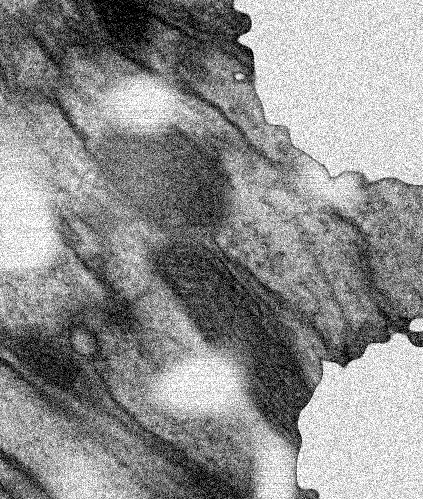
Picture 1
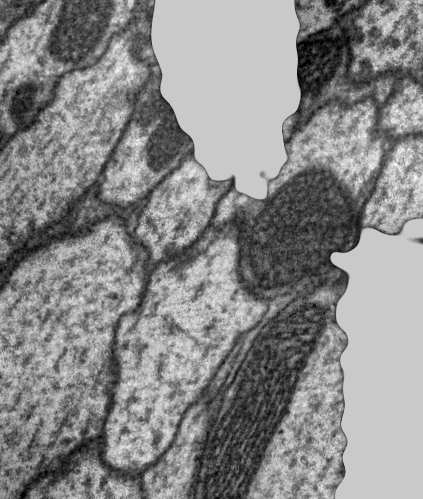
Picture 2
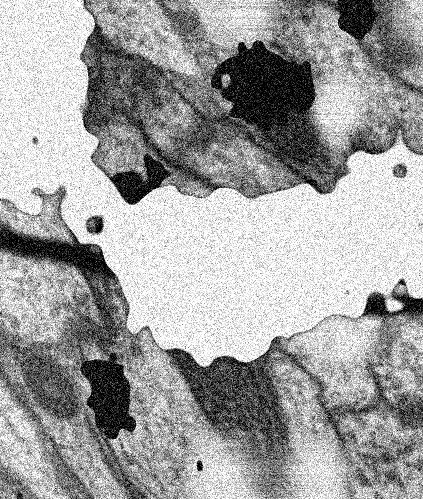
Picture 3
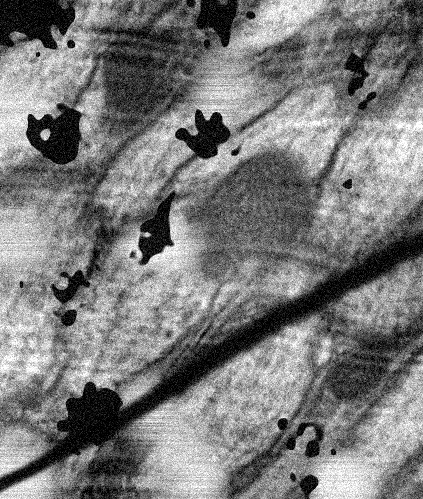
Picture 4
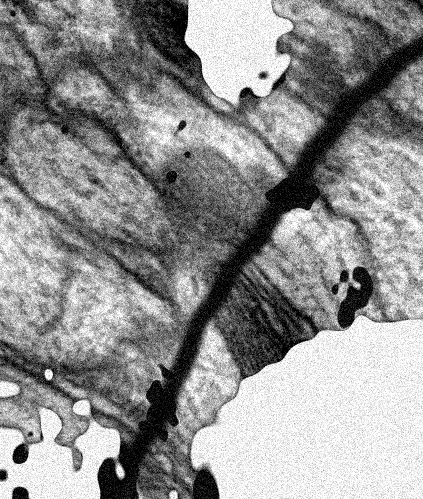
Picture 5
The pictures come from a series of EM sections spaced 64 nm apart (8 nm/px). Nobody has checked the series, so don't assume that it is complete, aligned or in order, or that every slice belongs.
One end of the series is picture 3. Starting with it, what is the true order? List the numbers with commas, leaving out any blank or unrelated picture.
3, 4, 1, 2, 5

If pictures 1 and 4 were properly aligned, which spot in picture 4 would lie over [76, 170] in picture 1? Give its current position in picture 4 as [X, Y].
[328, 217]

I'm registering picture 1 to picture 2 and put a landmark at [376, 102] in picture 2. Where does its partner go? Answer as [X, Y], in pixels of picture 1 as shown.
[68, 63]

